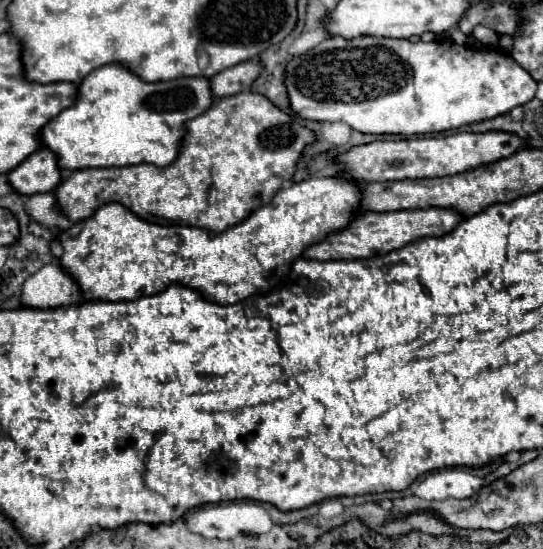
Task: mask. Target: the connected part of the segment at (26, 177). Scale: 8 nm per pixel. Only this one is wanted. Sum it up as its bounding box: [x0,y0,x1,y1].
[7,147,63,195]

